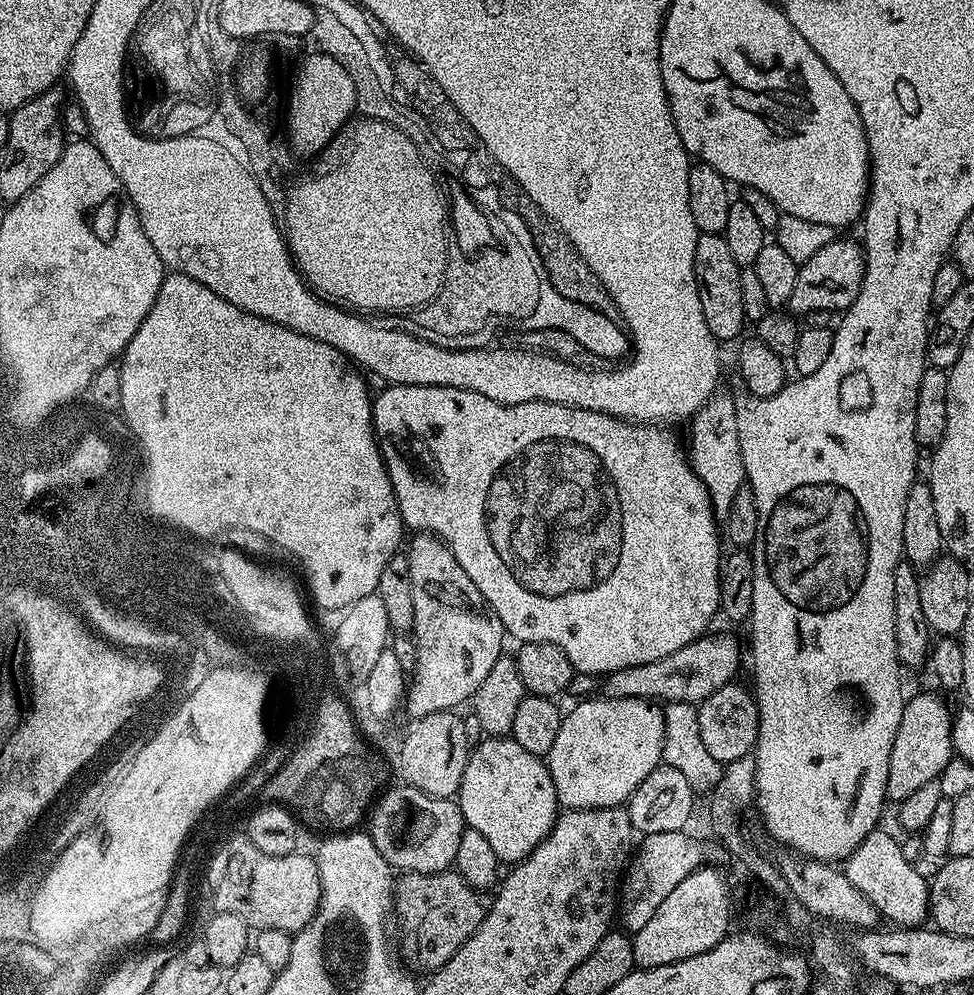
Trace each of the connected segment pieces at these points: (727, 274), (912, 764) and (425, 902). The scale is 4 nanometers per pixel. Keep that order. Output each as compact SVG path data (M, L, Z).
M701 234L694 246L694 274L700 291L702 314L706 314L706 326L710 326L710 334L714 334L720 342L735 341L739 337L739 332L746 326L741 271L742 266L734 262L734 257L730 254L730 246L726 246L723 235Z
M924 692L905 703L902 722L898 722L898 734L894 734L894 746L890 750L890 770L888 771L887 799L899 802L910 798L914 790L926 786L931 779L939 779L942 770L952 759L953 709L944 705L945 697L931 696Z
M455 870L434 874L406 872L397 875L394 884L399 889L394 896L395 903L404 908L416 904L416 916L424 920L424 924L409 930L408 941L404 944L407 963L417 973L431 974L450 962L456 951L480 929L490 907L489 897L484 897L487 895L481 889L471 888Z

